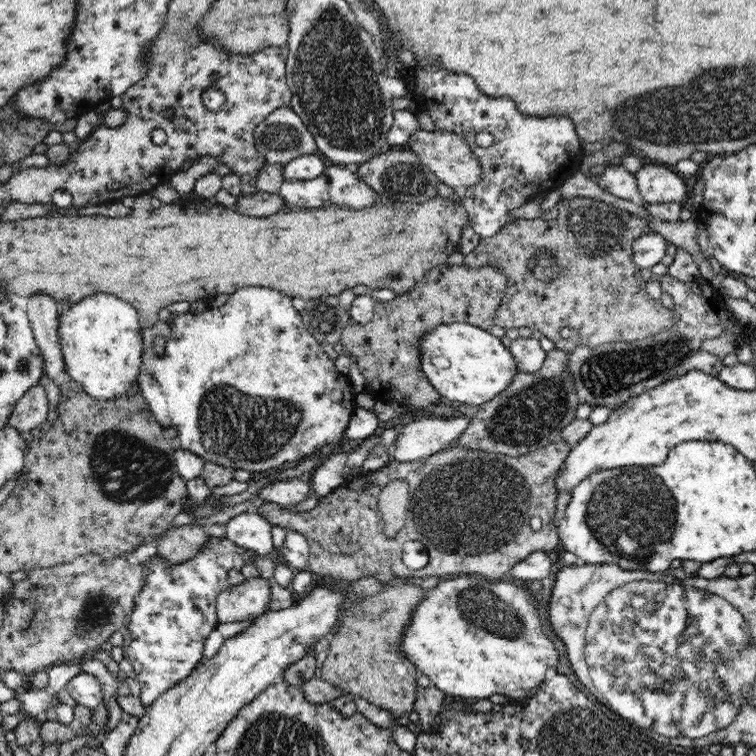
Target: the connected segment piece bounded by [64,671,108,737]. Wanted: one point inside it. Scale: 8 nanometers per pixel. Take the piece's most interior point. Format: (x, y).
(85, 688)

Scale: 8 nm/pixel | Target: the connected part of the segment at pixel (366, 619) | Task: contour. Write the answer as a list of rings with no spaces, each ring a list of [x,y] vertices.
[[[397,584],[393,587],[385,587],[377,594],[367,597],[357,603],[348,602],[342,617],[342,625],[332,640],[328,657],[322,664],[321,680],[328,682],[339,690],[342,696],[358,696],[384,711],[388,711],[394,719],[406,713],[413,712],[416,700],[416,667],[400,653],[400,639],[403,628],[410,620],[410,613],[419,603],[425,590],[419,589],[412,584]]]

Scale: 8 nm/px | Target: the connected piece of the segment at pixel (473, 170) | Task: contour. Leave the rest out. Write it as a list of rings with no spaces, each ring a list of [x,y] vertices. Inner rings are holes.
[[[445,130],[424,131],[412,134],[405,147],[412,149],[421,163],[430,168],[439,180],[454,190],[463,191],[483,182],[483,169],[470,143],[460,134]]]

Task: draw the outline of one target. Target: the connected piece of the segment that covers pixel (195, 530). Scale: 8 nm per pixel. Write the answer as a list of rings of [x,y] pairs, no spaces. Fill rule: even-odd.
[[[195,523],[170,525],[155,540],[158,556],[168,563],[192,558],[209,536],[205,527]]]

